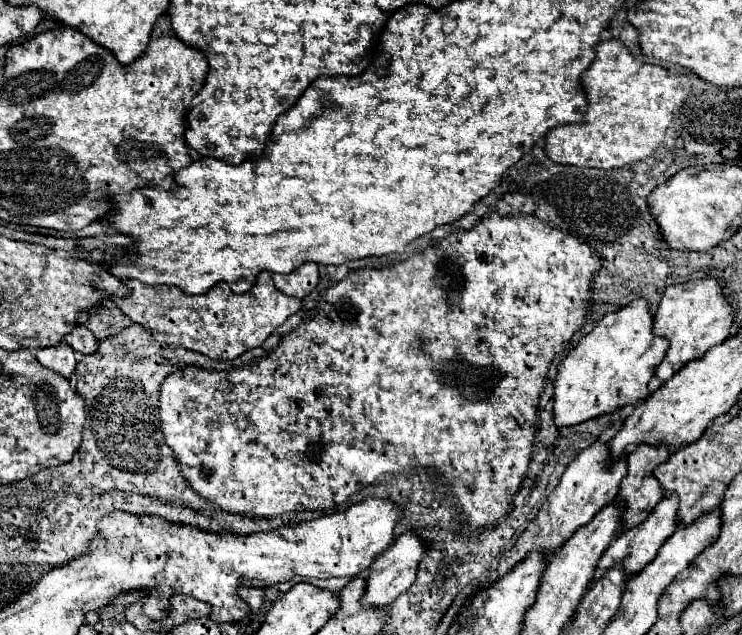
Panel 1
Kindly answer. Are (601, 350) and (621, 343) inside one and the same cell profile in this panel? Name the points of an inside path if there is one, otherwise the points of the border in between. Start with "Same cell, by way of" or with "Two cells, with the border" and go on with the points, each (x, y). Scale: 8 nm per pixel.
Same cell, by way of (612, 350)

